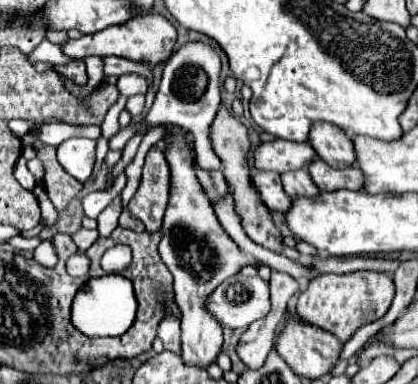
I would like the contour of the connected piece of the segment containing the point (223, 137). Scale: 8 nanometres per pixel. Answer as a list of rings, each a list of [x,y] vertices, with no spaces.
[[[220,105],[212,125],[210,125],[210,141],[212,141],[212,147],[214,147],[214,153],[220,157],[222,165],[224,165],[224,179],[226,183],[230,185],[230,191],[232,191],[232,197],[234,197],[234,205],[236,205],[236,213],[240,215],[240,221],[242,221],[242,227],[246,231],[246,235],[262,245],[262,247],[268,247],[270,251],[276,251],[276,253],[284,253],[282,249],[286,247],[284,241],[282,241],[282,233],[280,229],[274,225],[272,221],[272,215],[268,211],[268,207],[264,205],[258,189],[254,187],[254,181],[252,181],[252,171],[246,163],[246,157],[248,157],[248,151],[250,151],[250,139],[248,139],[248,129],[224,107]]]

